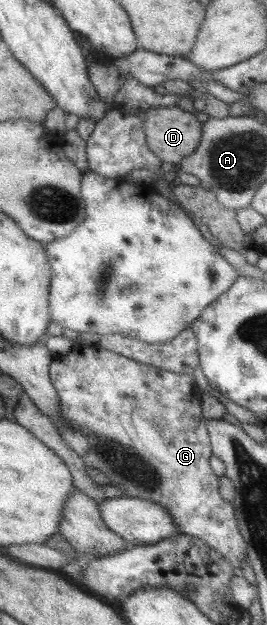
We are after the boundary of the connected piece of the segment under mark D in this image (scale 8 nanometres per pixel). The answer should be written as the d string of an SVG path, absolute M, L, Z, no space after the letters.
M179 106L149 108L141 118L148 148L162 163L178 164L200 143L202 123Z

